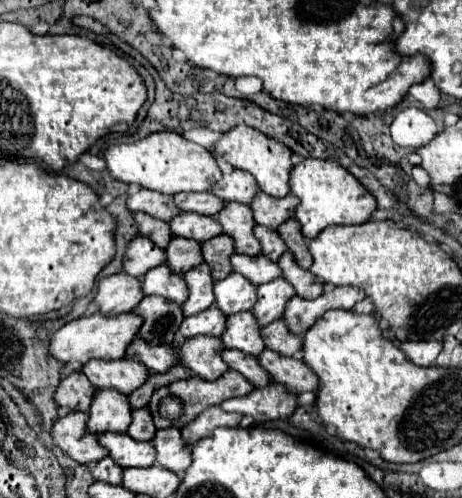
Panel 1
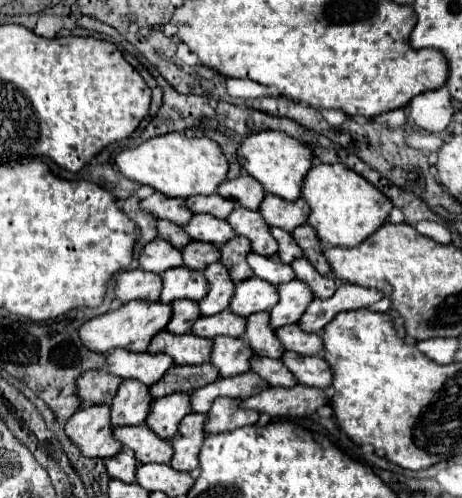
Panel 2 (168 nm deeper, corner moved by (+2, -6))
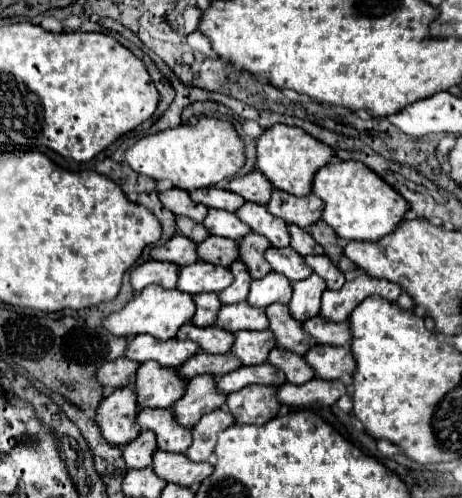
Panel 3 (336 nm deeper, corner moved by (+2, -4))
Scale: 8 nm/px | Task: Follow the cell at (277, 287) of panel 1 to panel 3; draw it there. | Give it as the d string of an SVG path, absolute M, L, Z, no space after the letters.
M312 273L308 279L296 281L292 285L292 299L288 303L288 309L298 323L304 323L308 317L318 315L320 295L324 289L326 289L326 283L320 281L320 277L316 273Z

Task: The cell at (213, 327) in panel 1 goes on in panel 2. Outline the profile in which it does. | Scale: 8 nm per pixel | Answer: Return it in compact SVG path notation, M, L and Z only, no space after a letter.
M222 311L210 317L200 317L194 327L192 333L200 335L200 337L218 337L218 335L232 335L232 337L242 337L246 333L246 319L240 315L234 315L232 311Z

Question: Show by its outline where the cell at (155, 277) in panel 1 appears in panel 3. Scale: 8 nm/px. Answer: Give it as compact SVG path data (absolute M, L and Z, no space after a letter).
M196 261L186 265L178 273L178 291L184 293L218 293L232 283L232 275L226 267Z

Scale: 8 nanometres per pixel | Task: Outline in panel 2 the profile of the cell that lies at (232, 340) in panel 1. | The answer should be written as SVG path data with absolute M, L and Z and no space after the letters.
M270 311L254 313L248 317L244 339L252 343L256 355L280 359L284 355L284 347L276 337L276 329L270 327Z

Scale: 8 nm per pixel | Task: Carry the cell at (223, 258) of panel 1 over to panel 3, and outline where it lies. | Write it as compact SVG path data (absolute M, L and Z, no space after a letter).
M248 233L238 243L238 259L246 265L246 269L254 279L262 279L264 275L270 273L270 265L262 257L268 247L270 247L268 239L260 233Z

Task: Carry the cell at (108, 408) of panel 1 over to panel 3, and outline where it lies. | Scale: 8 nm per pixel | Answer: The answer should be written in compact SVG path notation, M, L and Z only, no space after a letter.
M146 361L136 371L136 401L140 409L168 409L184 393L186 381L172 367L160 367L156 361Z

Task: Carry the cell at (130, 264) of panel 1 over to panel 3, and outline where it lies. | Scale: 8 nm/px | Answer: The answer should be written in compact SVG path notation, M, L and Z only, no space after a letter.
M176 233L168 243L160 247L152 247L150 257L156 261L168 261L168 263L176 263L178 267L184 267L196 261L196 245L188 237Z

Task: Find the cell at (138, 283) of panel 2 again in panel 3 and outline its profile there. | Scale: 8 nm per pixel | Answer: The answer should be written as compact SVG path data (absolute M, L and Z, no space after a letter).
M146 261L138 265L130 273L132 289L138 293L146 285L160 285L164 289L174 289L178 279L178 265L174 263L160 263L160 261Z

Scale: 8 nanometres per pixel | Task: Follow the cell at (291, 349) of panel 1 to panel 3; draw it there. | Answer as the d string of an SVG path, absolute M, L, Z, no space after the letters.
M312 317L302 323L304 333L316 339L318 345L332 345L332 347L346 347L350 341L350 327L348 323L332 323L324 317Z

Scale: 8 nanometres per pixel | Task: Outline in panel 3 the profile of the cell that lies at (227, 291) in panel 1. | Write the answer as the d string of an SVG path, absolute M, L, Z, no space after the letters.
M270 271L266 277L250 283L248 305L252 307L268 307L270 303L288 303L292 295L292 283L280 275Z

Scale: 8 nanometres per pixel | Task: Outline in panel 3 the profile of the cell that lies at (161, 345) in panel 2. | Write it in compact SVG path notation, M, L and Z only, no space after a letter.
M190 323L182 325L176 333L176 339L188 339L188 341L196 341L200 351L204 353L212 353L212 355L220 355L220 353L228 353L230 345L232 345L232 333L224 331L220 327L194 327Z

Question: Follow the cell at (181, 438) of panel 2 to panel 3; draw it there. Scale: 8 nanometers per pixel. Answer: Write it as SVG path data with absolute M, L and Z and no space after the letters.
M214 409L210 413L206 413L194 427L192 427L192 445L188 447L188 451L184 453L190 461L210 461L214 445L216 445L216 435L230 427L232 415L222 411L222 409Z

